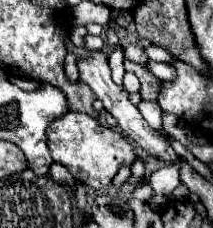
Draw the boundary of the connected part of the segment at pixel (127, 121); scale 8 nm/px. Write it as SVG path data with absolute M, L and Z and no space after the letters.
M89 50L89 58L77 58L77 68L79 68L79 78L81 78L81 82L87 84L87 86L95 92L95 96L103 102L105 110L117 120L119 128L121 128L131 140L135 140L135 142L137 142L143 150L147 150L151 156L157 156L157 158L169 160L169 162L177 162L177 160L179 160L179 156L177 156L177 154L173 152L173 148L165 142L165 138L163 138L159 132L155 132L155 130L145 122L145 118L143 118L141 112L137 110L137 106L133 106L133 104L129 102L129 94L127 94L121 86L117 86L117 84L113 82L113 78L111 78L111 68L109 68L109 62L107 62L107 56L105 56L103 50Z

